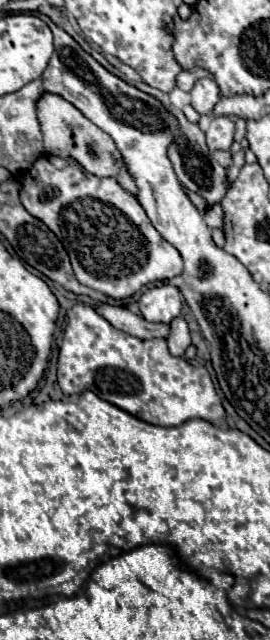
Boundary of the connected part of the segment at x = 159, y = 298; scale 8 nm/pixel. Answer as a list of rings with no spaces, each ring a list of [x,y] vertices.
[[[173,285],[151,287],[139,299],[141,315],[147,321],[155,323],[171,323],[175,317],[181,315],[181,307],[183,307],[181,291]]]

